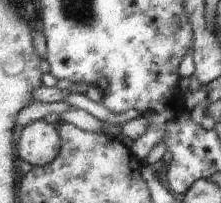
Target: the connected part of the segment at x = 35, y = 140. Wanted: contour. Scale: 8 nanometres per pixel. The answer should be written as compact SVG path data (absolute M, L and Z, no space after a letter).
M40 119L24 126L16 145L18 160L44 167L57 156L62 142L55 125Z

